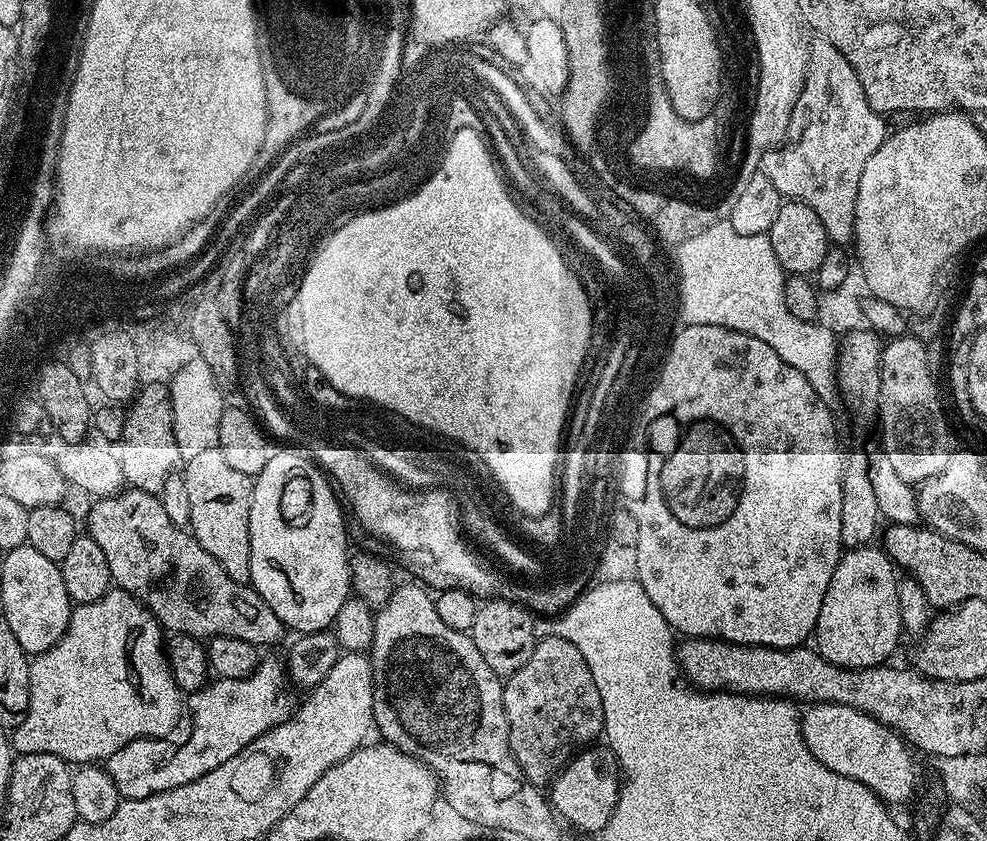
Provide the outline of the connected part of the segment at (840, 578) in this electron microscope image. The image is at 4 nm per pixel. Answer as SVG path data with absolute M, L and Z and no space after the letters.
M861 546L845 551L834 570L834 578L830 578L830 590L826 590L826 598L822 600L822 611L818 614L818 622L816 623L816 631L814 633L818 655L824 660L829 660L831 664L839 668L879 668L891 661L888 659L895 654L896 647L900 644L900 636L902 637L902 618L898 610L898 572L892 563L892 559L884 551L883 547L880 546Z

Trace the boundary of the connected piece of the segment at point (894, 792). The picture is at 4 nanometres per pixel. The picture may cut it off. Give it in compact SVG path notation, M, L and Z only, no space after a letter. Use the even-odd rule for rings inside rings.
M813 703L809 708L812 709L805 711L800 721L800 733L810 754L822 766L834 770L834 774L854 778L854 782L862 782L888 806L904 804L917 795L922 773L912 757L913 749L899 732L850 706Z

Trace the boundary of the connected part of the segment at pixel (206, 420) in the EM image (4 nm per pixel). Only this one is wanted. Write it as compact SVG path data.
M202 359L189 364L175 380L168 380L169 398L173 410L173 436L181 457L185 461L202 454L205 450L217 447L219 442L219 418L223 416L226 402L222 388L216 384L214 374Z

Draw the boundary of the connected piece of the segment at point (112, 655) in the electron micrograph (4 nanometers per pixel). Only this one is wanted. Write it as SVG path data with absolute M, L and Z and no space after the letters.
M113 587L98 602L93 604L77 604L72 609L72 617L63 638L48 652L41 652L29 663L30 670L30 702L24 713L24 720L18 727L11 729L10 743L19 755L26 754L54 754L58 758L67 760L72 766L88 766L93 762L104 762L114 750L122 750L135 740L151 740L153 736L170 736L176 731L176 723L182 715L182 693L174 682L172 672L168 669L166 655L166 632L154 618L154 614L147 606L133 598L128 592Z

